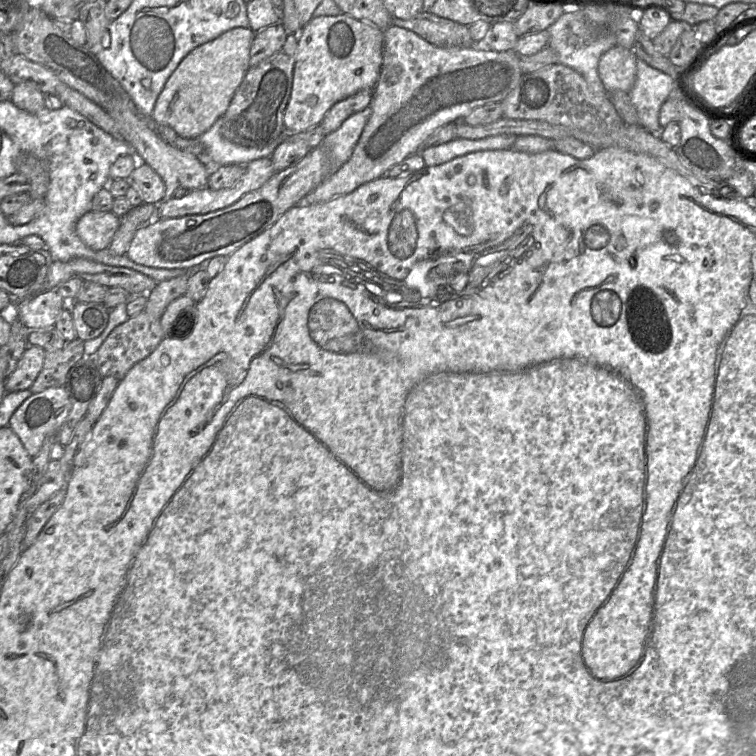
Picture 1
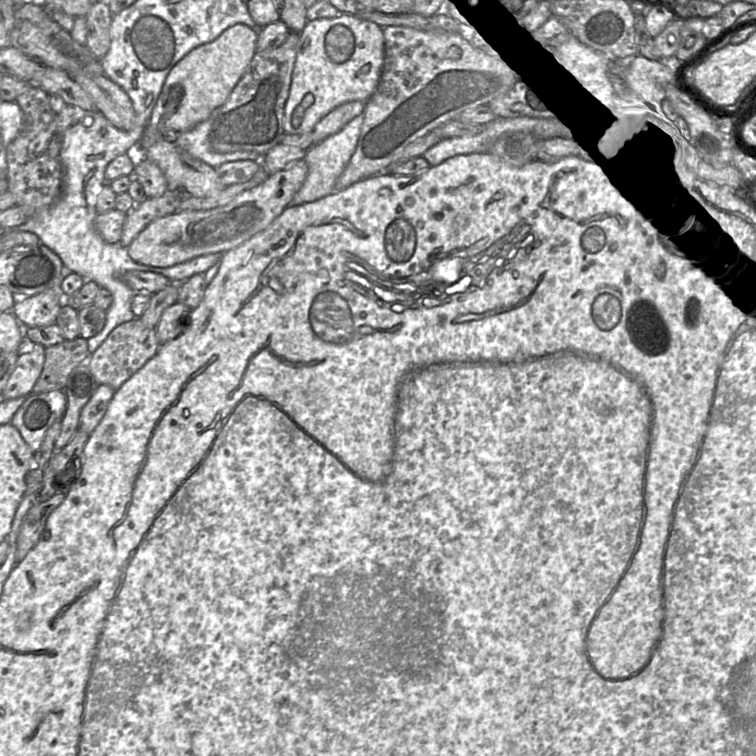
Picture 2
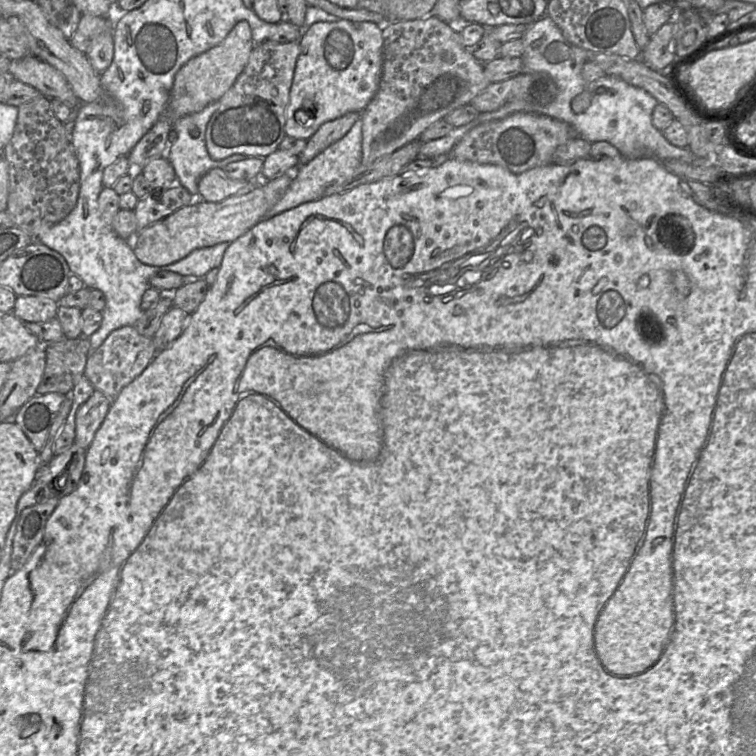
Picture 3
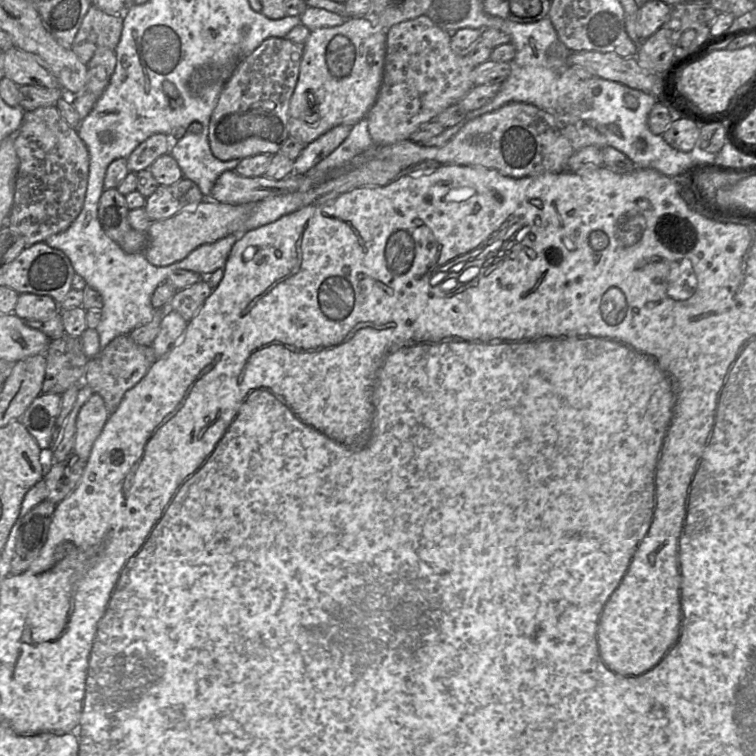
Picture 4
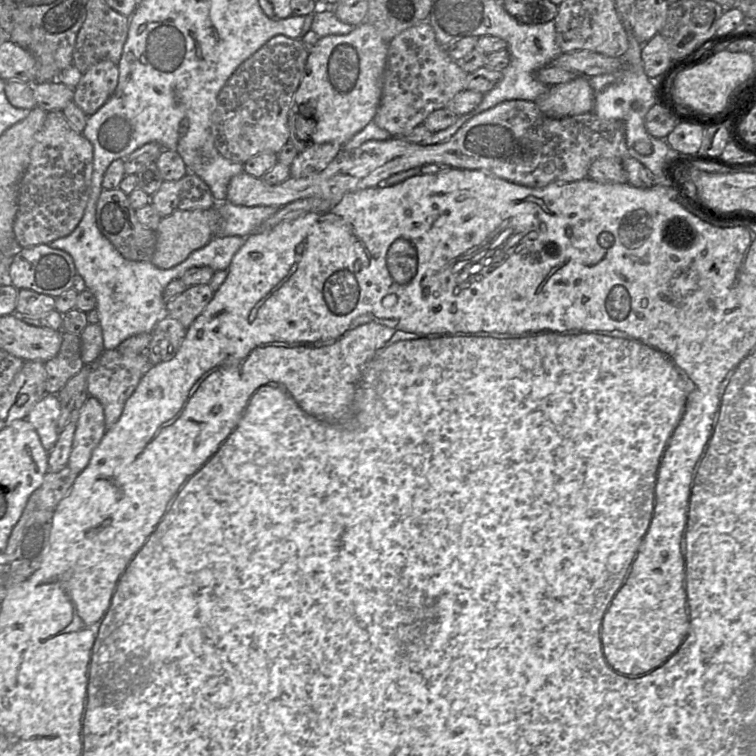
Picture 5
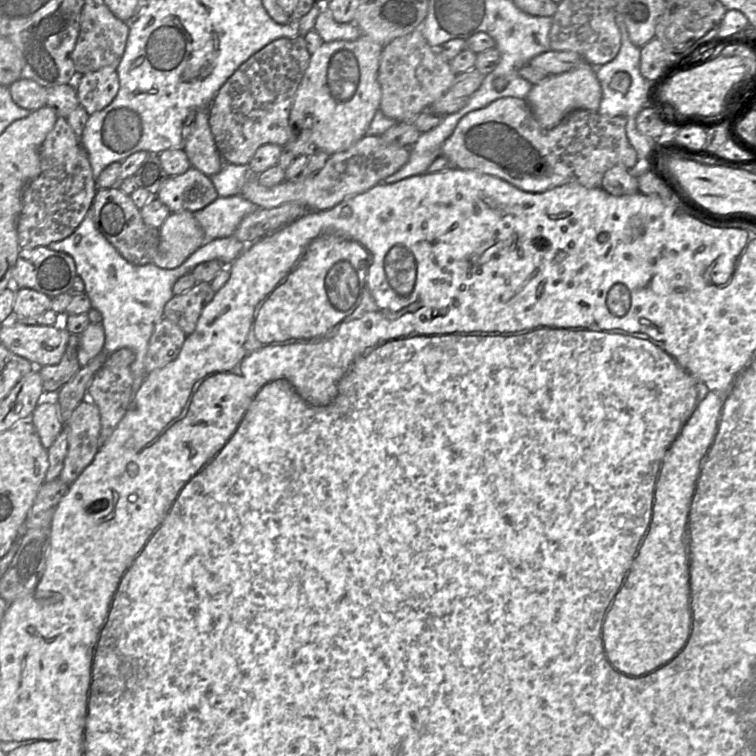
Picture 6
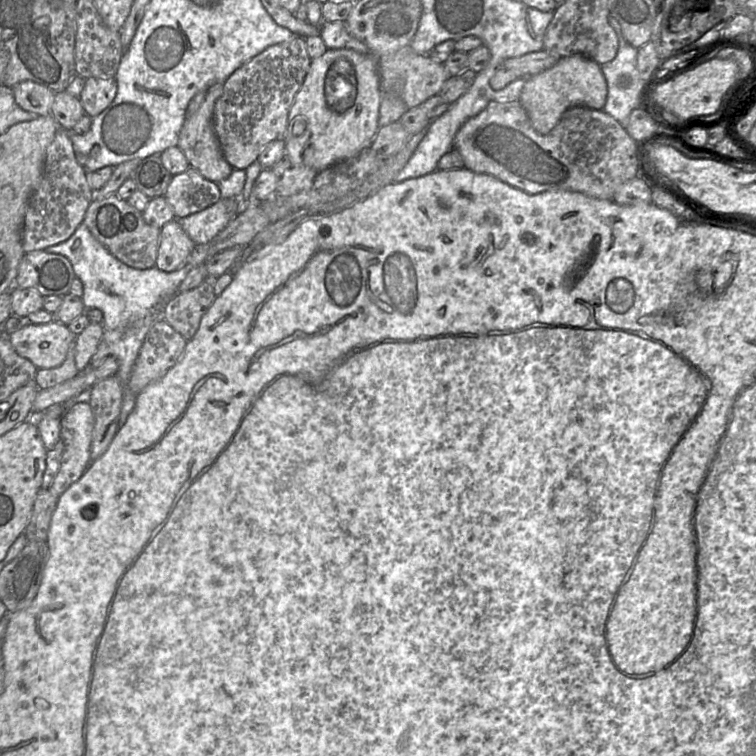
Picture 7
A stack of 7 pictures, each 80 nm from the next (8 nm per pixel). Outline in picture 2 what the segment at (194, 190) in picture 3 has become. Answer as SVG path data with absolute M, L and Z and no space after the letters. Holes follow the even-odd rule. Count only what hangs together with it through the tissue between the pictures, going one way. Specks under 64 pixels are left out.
M206 120L187 132L178 133L175 144L192 157L214 168L227 162L240 160L259 161L263 158L262 155L253 151L215 152L209 139L212 125L210 120Z

